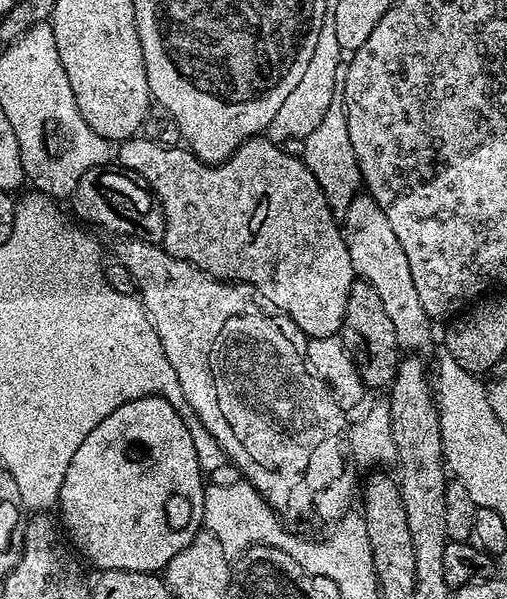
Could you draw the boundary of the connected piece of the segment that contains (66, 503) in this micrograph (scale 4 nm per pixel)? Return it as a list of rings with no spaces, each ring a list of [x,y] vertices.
[[[160,396],[131,400],[127,404],[115,408],[115,412],[111,412],[111,416],[107,416],[107,420],[103,420],[93,431],[91,439],[93,451],[90,452],[89,458],[82,457],[80,459],[80,462],[82,461],[81,467],[79,467],[79,462],[75,470],[75,474],[78,474],[81,478],[70,476],[63,480],[63,488],[57,497],[57,506],[59,511],[61,510],[61,514],[59,513],[60,525],[63,527],[70,543],[79,551],[80,557],[86,563],[94,562],[98,571],[130,570],[131,572],[143,572],[144,574],[164,571],[166,564],[181,552],[203,528],[205,521],[203,500],[205,499],[207,482],[206,479],[201,479],[203,471],[199,464],[199,456],[195,452],[195,440],[189,431],[189,422],[177,409],[178,407],[174,403],[168,402],[166,398]]]

